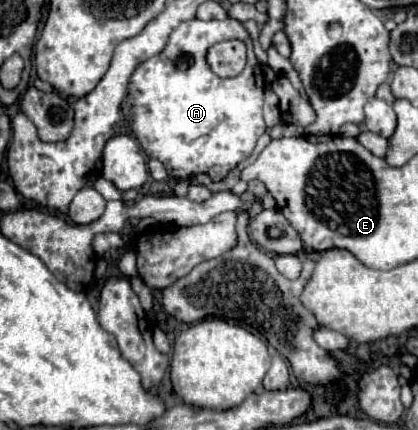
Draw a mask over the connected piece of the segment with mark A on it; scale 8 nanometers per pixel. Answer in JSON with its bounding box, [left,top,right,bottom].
[127,19,267,181]

